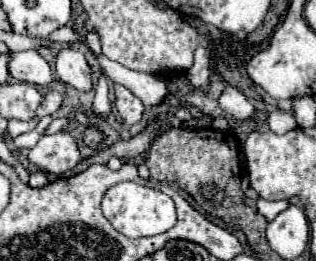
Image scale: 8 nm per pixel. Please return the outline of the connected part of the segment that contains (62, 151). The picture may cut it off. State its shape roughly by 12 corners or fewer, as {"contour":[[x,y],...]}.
{"contour":[[68,132],[42,136],[28,160],[54,182],[80,162]]}

